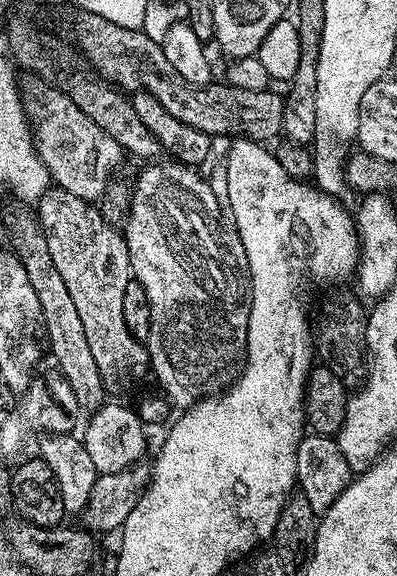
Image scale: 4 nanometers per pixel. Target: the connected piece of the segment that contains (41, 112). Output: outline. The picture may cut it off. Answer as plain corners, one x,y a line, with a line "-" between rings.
61,87
44,89
35,98
34,105
32,103
29,105
28,112
32,117
32,131
38,149
38,156
50,171
51,181
86,201
101,201
106,195
107,188
115,179
114,171
117,170
118,163
124,159
124,153
120,145
103,128
98,126

